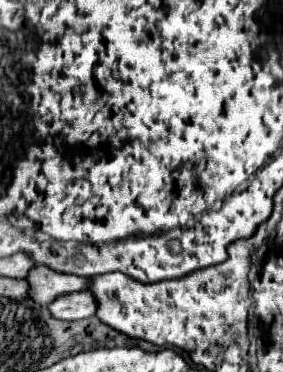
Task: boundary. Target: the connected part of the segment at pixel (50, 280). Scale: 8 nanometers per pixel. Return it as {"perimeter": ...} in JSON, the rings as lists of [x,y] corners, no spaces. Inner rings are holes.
{"perimeter":[[[47,266],[31,268],[27,274],[27,284],[29,284],[29,298],[41,306],[47,306],[61,294],[87,288],[85,278],[71,276],[71,274],[59,274],[55,270],[49,270]]]}

